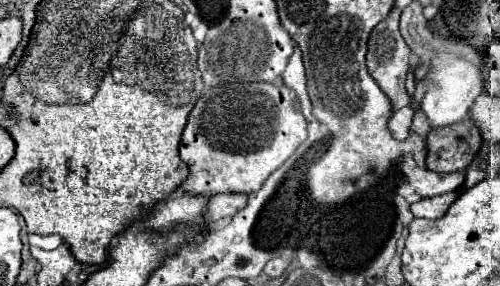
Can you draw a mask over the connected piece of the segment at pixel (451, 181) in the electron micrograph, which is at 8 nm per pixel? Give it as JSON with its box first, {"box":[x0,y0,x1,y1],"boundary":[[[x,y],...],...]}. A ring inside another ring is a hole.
{"box":[398,154,466,198],"boundary":[[[404,154],[398,160],[398,168],[406,176],[406,180],[414,186],[414,190],[424,198],[454,192],[464,184],[464,178],[466,178],[464,170],[462,172],[446,172],[446,174],[432,172],[432,170],[420,170],[410,154]]]}

